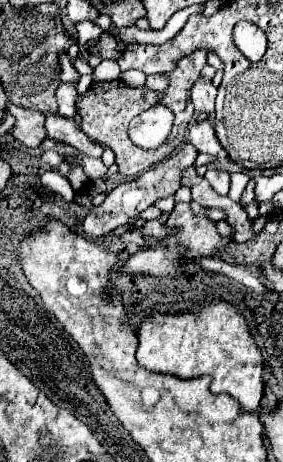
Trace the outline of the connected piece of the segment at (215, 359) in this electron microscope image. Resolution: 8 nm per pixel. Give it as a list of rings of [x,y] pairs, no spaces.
[[[206,299],[180,315],[152,313],[140,325],[138,337],[140,345],[136,359],[142,367],[172,373],[180,379],[212,375],[212,393],[228,393],[248,413],[260,409],[260,399],[264,393],[262,353],[254,343],[244,315],[232,303],[222,299]]]

